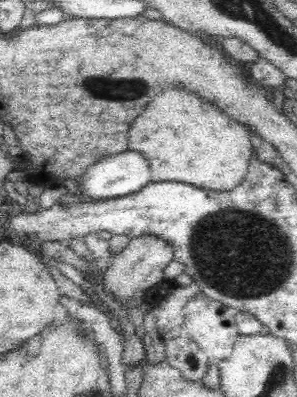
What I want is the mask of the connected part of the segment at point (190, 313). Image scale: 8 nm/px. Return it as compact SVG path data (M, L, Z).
M196 283L189 284L189 289L197 294L188 304L185 304L185 320L191 336L195 338L196 344L206 353L208 366L219 366L228 358L233 351L233 344L238 337L240 328L236 324L237 310L234 307L226 306L221 302L206 297L199 290Z

